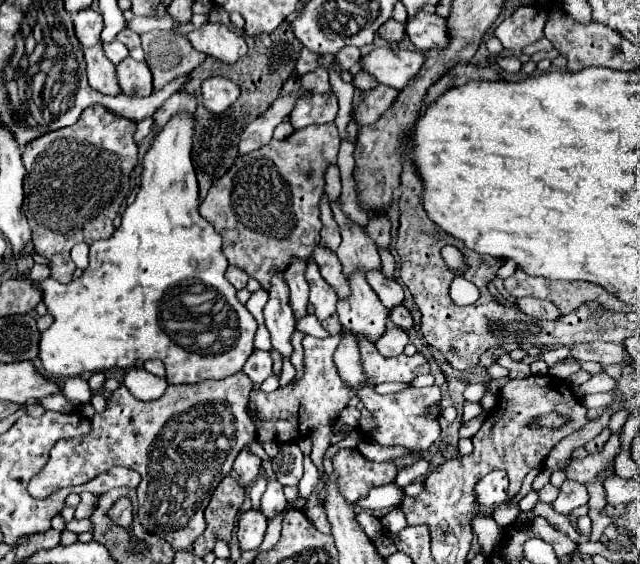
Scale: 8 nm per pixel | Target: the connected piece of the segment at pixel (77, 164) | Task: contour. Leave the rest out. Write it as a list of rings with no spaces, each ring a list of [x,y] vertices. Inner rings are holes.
[[[93,106],[87,108],[83,116],[79,116],[77,124],[49,132],[27,144],[23,150],[25,166],[23,212],[33,230],[35,252],[51,260],[51,278],[55,278],[61,284],[71,282],[73,260],[69,252],[75,244],[79,242],[93,244],[95,240],[109,238],[115,232],[113,220],[119,212],[123,198],[129,194],[129,174],[137,164],[137,144],[133,138],[135,128],[137,124],[133,120],[117,116],[115,112],[103,106]]]

